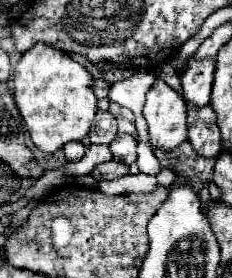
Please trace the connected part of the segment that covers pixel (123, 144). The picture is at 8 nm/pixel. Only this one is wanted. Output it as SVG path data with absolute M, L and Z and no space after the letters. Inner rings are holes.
M116 135L110 143L110 149L116 161L122 161L126 165L136 161L136 139L132 135Z

